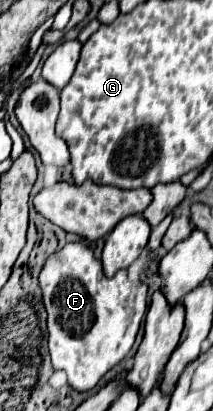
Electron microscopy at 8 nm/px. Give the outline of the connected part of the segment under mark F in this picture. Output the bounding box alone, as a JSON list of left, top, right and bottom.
[40,243,148,393]

